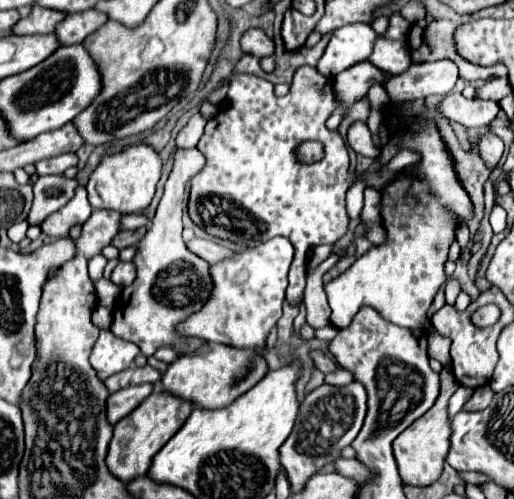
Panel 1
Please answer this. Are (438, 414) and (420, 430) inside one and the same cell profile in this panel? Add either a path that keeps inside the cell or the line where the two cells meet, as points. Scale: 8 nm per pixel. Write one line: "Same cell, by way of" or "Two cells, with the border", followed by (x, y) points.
Same cell, by way of (432, 423)

